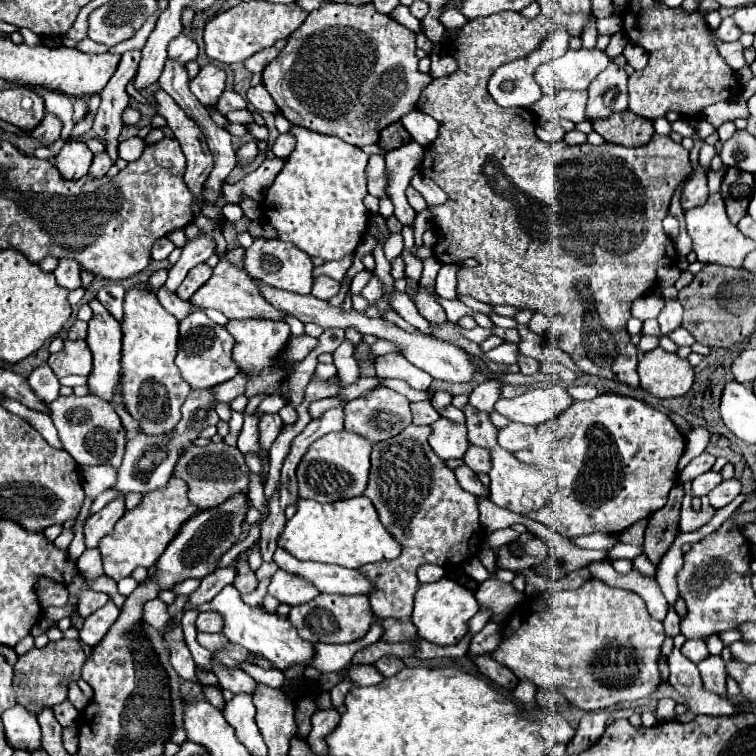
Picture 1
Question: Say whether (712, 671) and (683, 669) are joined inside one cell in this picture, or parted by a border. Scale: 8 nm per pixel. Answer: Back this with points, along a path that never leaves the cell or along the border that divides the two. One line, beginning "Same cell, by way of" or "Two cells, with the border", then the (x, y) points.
Two cells, with the border (697, 664), (699, 672), (702, 674), (703, 686), (706, 686), (707, 690), (715, 691), (717, 694), (722, 695), (722, 697), (727, 696)

